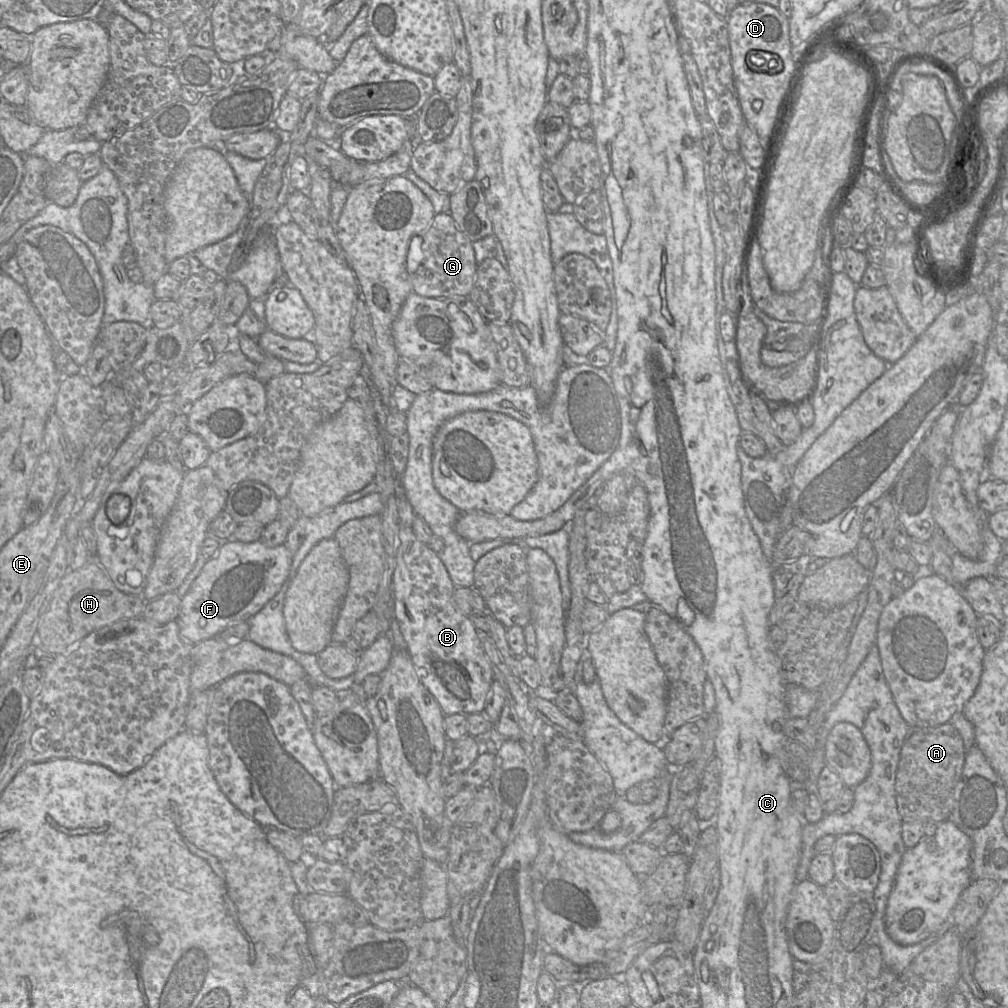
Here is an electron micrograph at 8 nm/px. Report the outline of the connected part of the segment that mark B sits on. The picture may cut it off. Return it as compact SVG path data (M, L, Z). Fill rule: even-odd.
M401 526L396 567L392 578L392 610L397 621L415 671L421 683L438 701L445 716L452 714L480 714L494 680L489 659L483 649L482 634L469 617L461 614L454 605L455 586L437 553L420 542L412 527Z

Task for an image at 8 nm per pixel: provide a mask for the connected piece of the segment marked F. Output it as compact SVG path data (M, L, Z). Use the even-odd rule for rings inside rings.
M230 539L222 542L215 556L206 562L188 592L181 599L177 618L180 635L191 644L196 644L219 636L232 623L247 621L280 590L289 575L293 557L294 555L291 555L284 544L271 548L267 547L261 540L244 543Z

